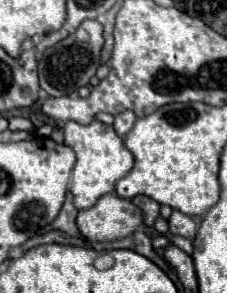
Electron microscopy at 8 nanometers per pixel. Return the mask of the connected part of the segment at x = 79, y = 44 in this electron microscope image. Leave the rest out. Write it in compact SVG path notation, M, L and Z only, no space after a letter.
M84 20L74 34L58 42L56 46L38 54L38 76L40 88L48 96L72 96L80 86L88 86L90 78L96 74L100 66L100 52L104 46L104 28L98 20Z

